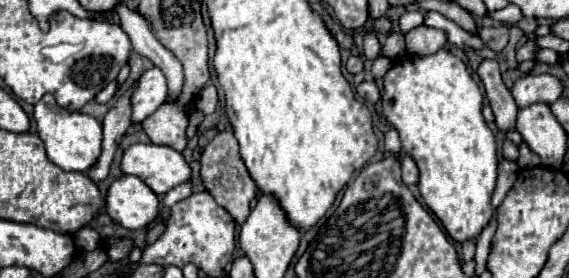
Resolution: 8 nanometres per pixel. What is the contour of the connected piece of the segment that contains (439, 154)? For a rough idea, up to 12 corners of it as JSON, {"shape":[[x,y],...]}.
{"shape":[[452,53],[384,75],[384,115],[454,241],[494,217],[496,139]]}

